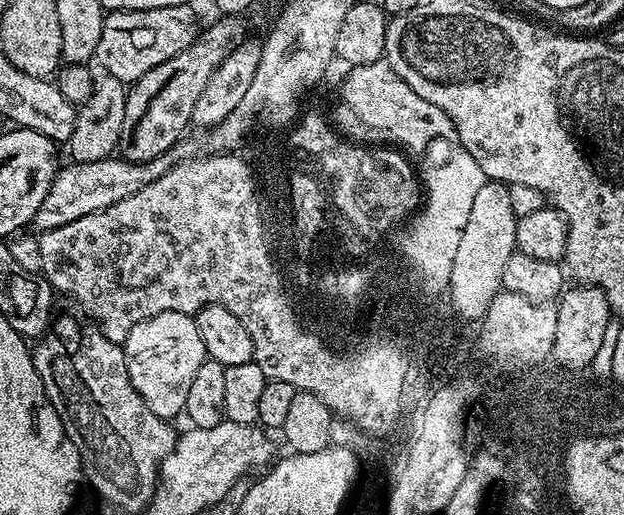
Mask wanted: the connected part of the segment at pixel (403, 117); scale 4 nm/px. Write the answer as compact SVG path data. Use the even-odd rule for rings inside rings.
M386 61L361 63L350 68L339 91L339 104L335 107L336 128L348 140L363 145L394 145L404 152L423 151L434 139L458 140L453 121L433 101L413 93Z

